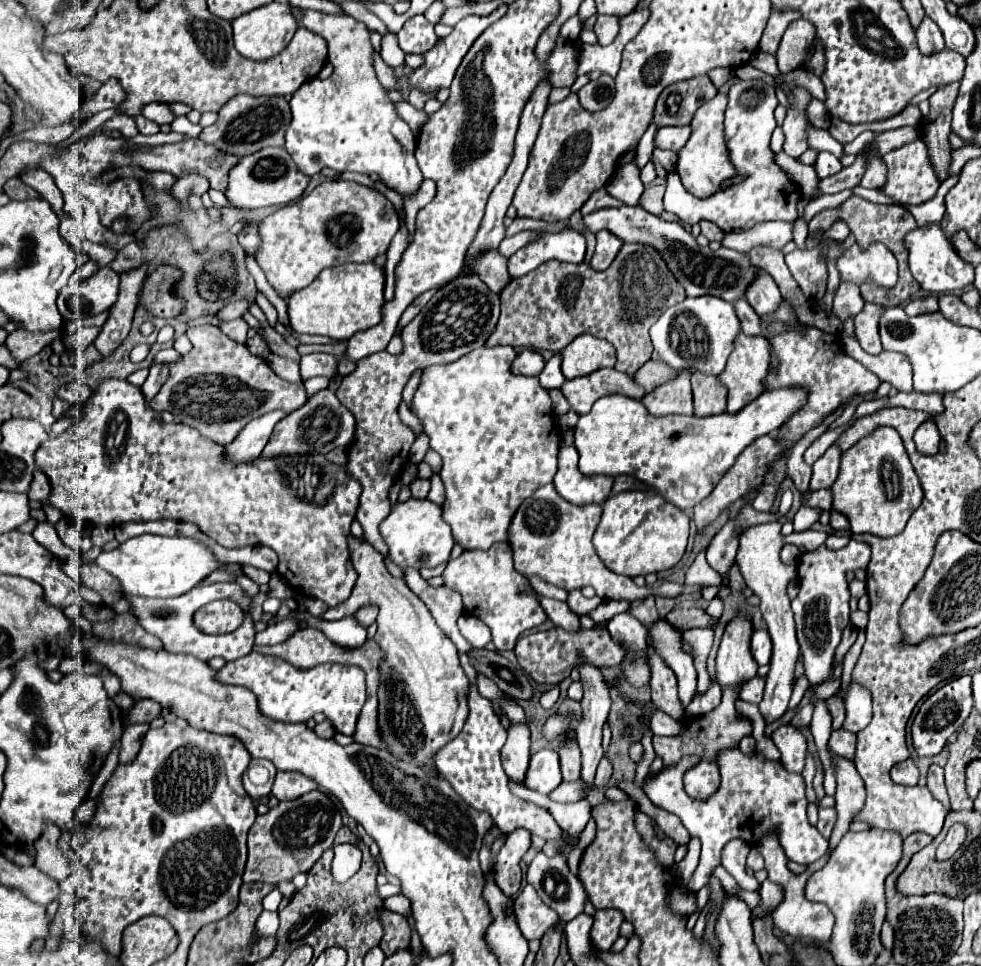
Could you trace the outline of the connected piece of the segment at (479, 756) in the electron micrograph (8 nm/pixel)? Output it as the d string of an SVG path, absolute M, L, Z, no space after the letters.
M474 685L468 687L468 709L470 713L458 739L446 743L434 755L434 765L438 767L440 775L456 789L456 793L460 793L460 797L468 805L472 805L478 811L488 811L502 835L508 835L510 831L524 827L532 835L542 837L546 841L560 839L562 831L558 823L552 819L552 815L548 813L548 809L522 801L510 791L508 777L500 761L500 751L506 743L506 729L500 725L498 715L492 711L492 701L484 699Z

